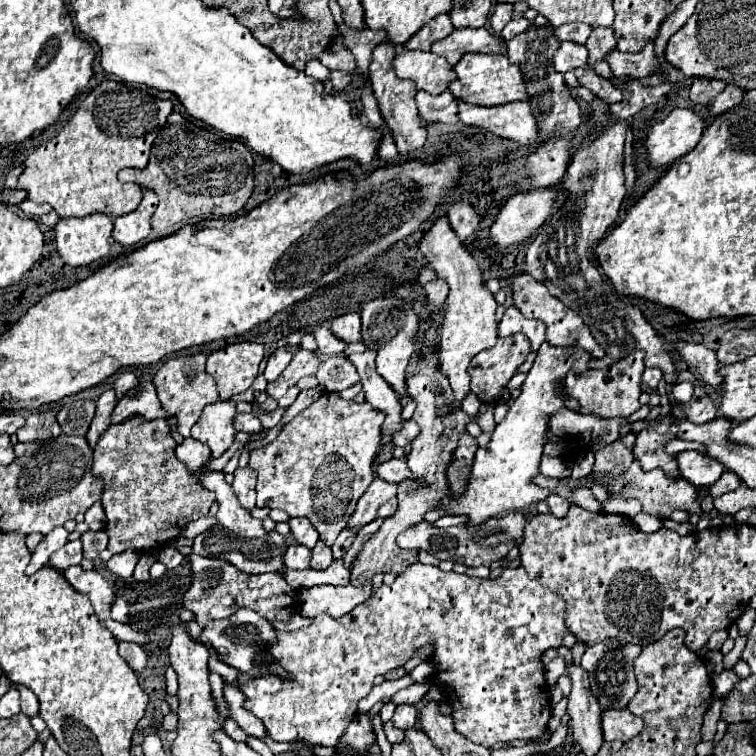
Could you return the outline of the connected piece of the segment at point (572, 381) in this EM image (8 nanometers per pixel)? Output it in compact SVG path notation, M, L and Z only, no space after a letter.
M629 354L627 358L619 360L617 364L603 368L603 370L585 370L583 374L567 374L565 378L565 392L579 402L579 410L583 414L599 416L599 418L627 418L641 408L641 374L645 354Z

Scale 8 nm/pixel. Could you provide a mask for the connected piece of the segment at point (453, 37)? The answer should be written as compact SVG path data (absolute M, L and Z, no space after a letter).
M457 28L447 38L435 42L431 46L431 52L445 56L455 66L455 62L459 62L459 58L463 58L463 54L469 54L469 52L507 54L507 44L499 36L489 34L485 28L479 28L479 30Z

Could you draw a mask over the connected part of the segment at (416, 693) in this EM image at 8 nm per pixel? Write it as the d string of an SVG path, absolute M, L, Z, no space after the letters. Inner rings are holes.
M413 684L413 686L409 686L407 690L401 690L401 692L397 692L392 698L391 701L396 705L399 704L414 704L414 702L419 702L425 694L427 694L427 686L425 684Z

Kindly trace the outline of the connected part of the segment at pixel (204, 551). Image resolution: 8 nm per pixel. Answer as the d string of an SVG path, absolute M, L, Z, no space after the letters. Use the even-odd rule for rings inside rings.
M205 472L205 474L199 474L199 482L207 490L213 490L217 494L219 512L215 514L217 524L213 526L211 536L199 534L193 540L193 554L223 558L223 560L231 562L233 566L237 566L239 570L249 572L249 574L261 574L261 572L275 572L277 574L277 572L285 572L283 570L281 550L269 540L269 534L265 532L263 524L259 520L251 518L249 510L243 510L243 506L239 506L239 500L235 498L233 488L225 482L225 474L223 472Z

